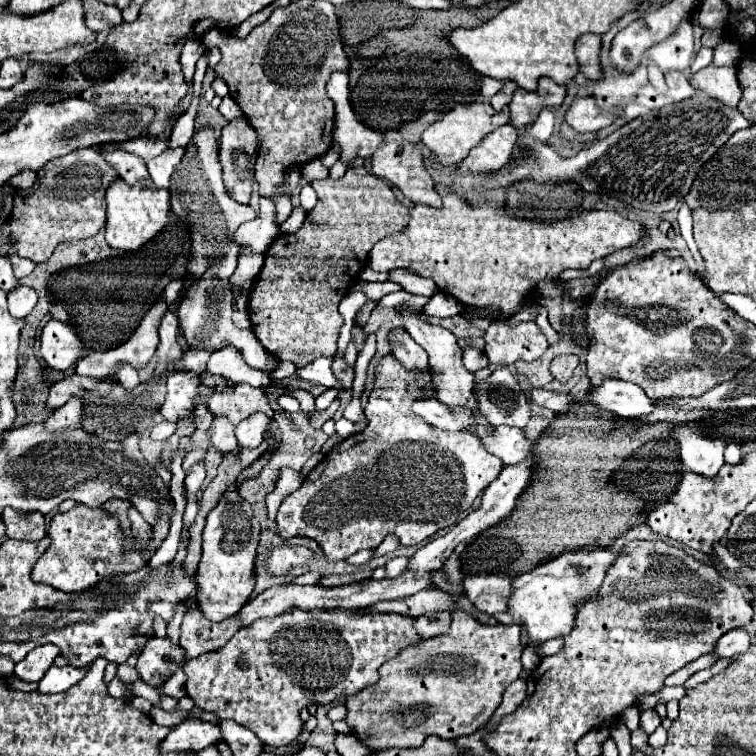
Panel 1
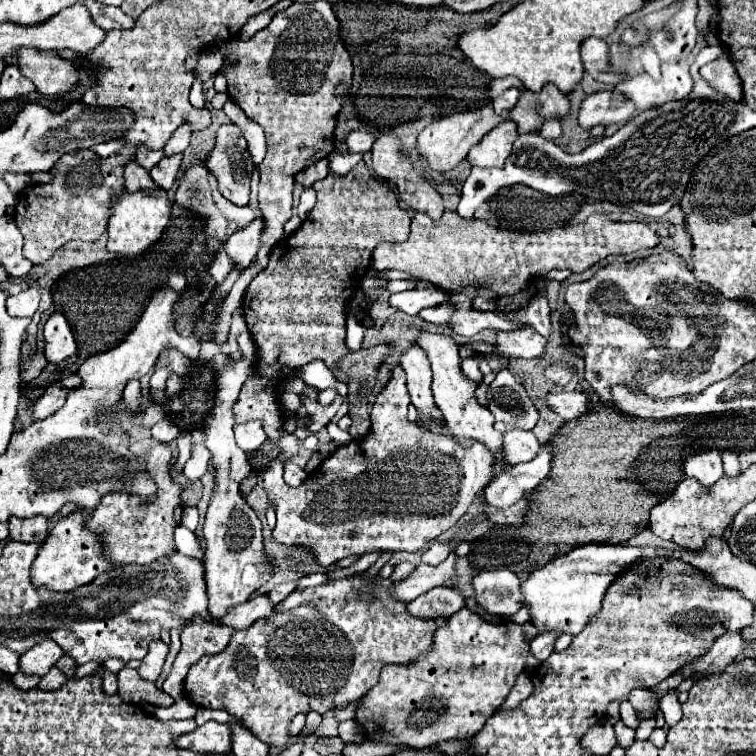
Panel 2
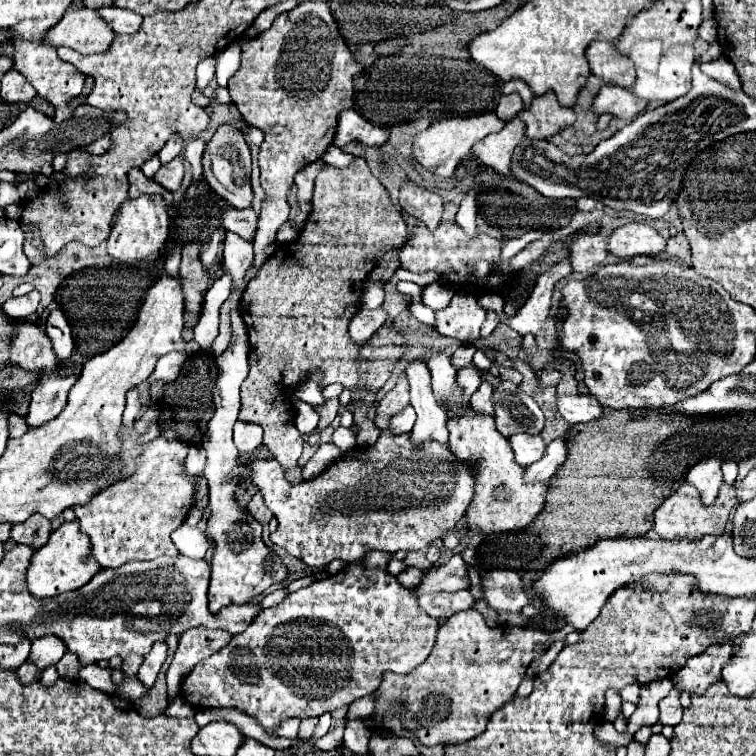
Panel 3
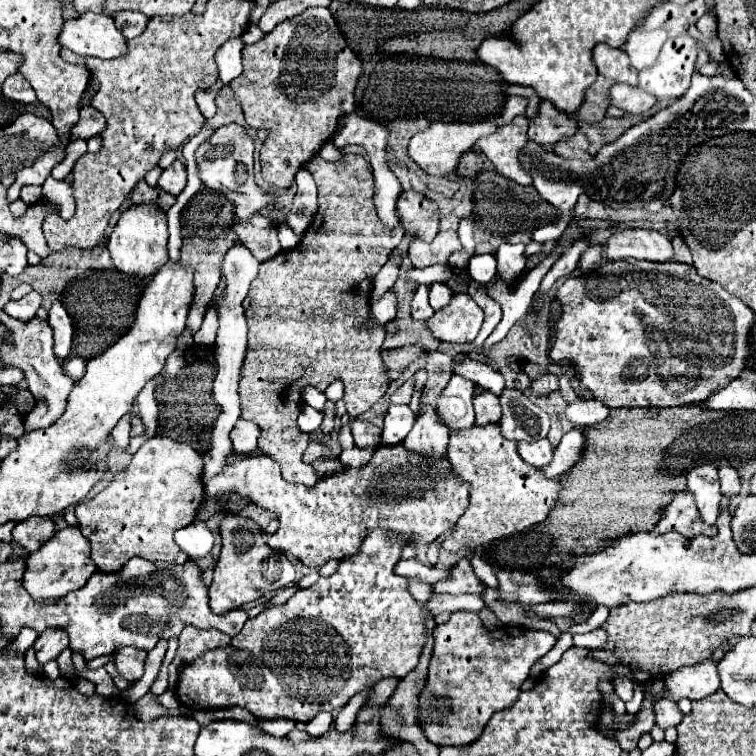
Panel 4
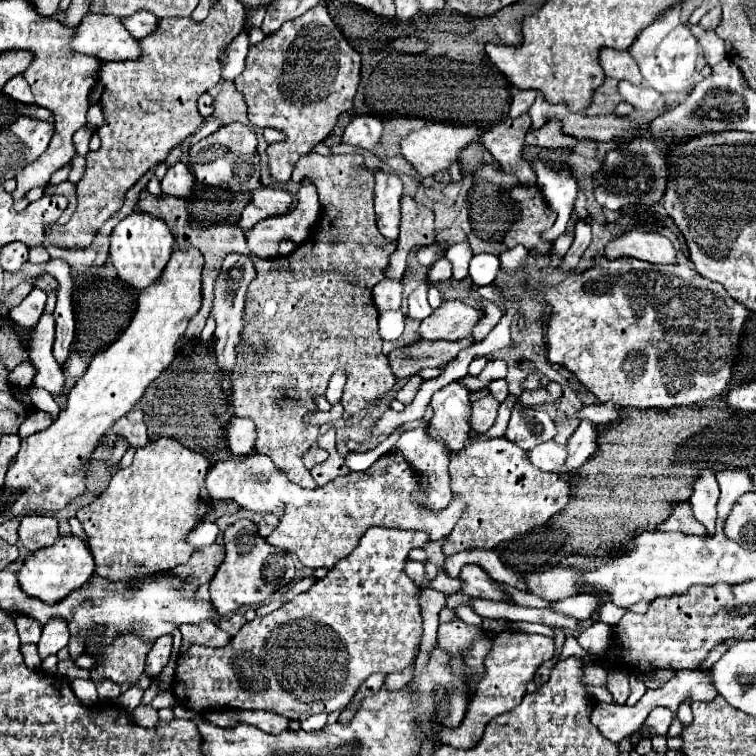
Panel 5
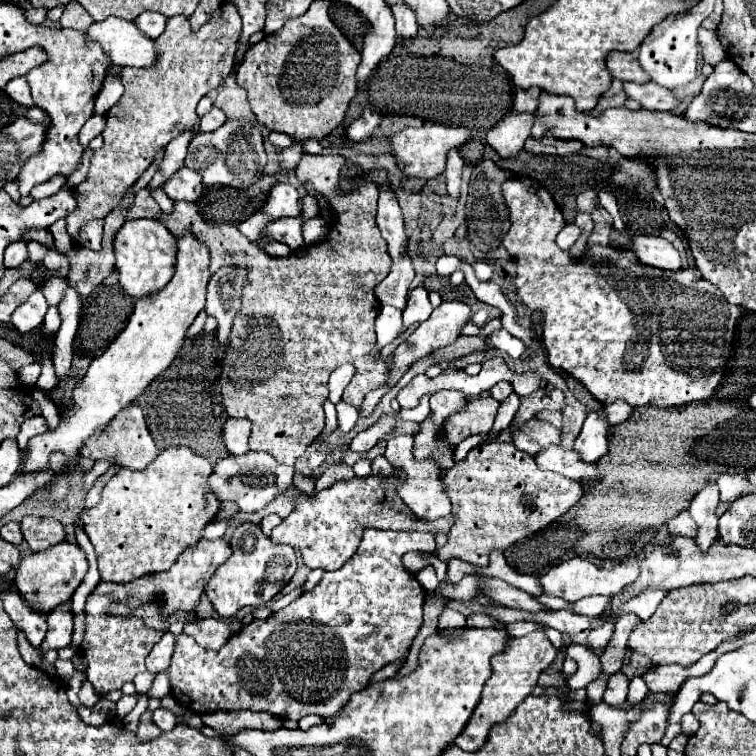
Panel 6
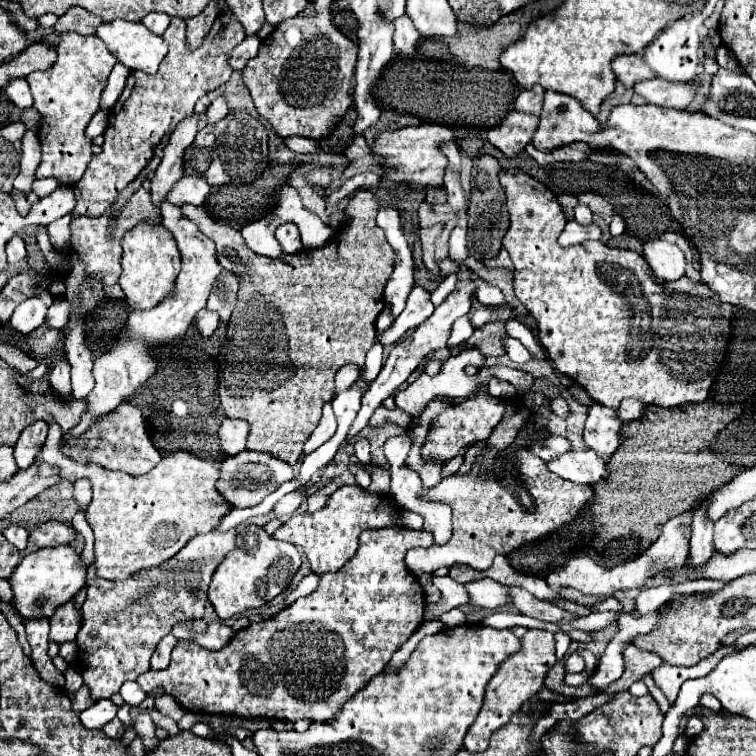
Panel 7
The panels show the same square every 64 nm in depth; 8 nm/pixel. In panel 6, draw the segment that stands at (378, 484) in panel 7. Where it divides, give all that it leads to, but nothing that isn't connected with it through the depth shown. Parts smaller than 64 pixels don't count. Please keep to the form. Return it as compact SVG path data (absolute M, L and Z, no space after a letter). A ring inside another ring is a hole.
M384 455L376 457L372 462L372 474L386 474L391 475L392 466L388 464L388 460L384 458Z

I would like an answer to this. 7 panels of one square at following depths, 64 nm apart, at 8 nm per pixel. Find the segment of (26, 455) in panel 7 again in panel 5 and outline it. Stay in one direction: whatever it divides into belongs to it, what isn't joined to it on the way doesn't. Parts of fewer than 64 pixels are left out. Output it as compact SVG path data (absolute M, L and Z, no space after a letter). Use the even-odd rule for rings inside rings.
M36 410L34 414L30 414L30 416L22 422L18 436L20 436L20 438L26 438L26 436L30 436L30 434L34 434L34 432L46 430L50 424L52 424L52 414L42 412L42 410Z

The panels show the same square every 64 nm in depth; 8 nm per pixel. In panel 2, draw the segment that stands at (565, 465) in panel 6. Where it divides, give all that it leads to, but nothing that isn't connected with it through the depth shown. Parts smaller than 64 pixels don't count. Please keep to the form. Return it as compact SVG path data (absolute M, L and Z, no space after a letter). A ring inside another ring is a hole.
M512 430L504 432L504 462L506 464L518 464L532 460L540 450L540 442L534 438L532 432L524 430Z

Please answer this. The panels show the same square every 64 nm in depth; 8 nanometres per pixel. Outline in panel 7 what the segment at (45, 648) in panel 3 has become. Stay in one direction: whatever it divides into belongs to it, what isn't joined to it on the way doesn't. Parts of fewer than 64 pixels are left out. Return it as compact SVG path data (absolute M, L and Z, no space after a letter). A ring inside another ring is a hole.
M72 602L62 604L60 608L56 608L50 620L50 642L56 642L58 646L74 642L80 626L82 626L82 616L74 608L74 604Z

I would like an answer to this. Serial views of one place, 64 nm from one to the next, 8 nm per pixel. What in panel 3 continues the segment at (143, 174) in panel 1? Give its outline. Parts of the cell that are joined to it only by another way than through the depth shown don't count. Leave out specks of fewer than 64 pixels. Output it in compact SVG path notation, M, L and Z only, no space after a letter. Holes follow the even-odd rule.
M132 168L132 172L128 172L128 182L130 182L130 190L128 190L130 198L138 198L140 194L160 194L164 196L166 204L172 202L172 194L160 184L156 184L154 180L146 178L140 168Z

